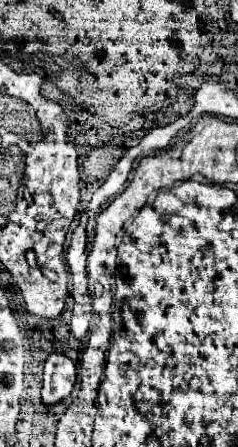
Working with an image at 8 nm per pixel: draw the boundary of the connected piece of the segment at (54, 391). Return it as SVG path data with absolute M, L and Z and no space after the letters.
M52 353L44 365L44 381L42 381L42 401L44 405L60 403L70 395L76 383L76 365L70 357L62 353Z

